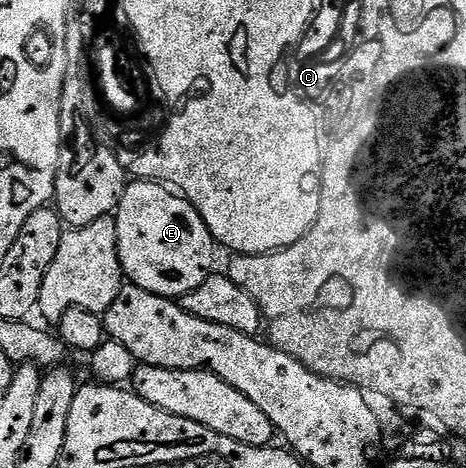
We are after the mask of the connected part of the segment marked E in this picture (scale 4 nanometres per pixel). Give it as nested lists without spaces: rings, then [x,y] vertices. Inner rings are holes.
[[[131,180],[122,193],[114,222],[122,272],[129,284],[161,297],[180,299],[211,276],[214,236],[193,203],[173,188],[157,181]]]

